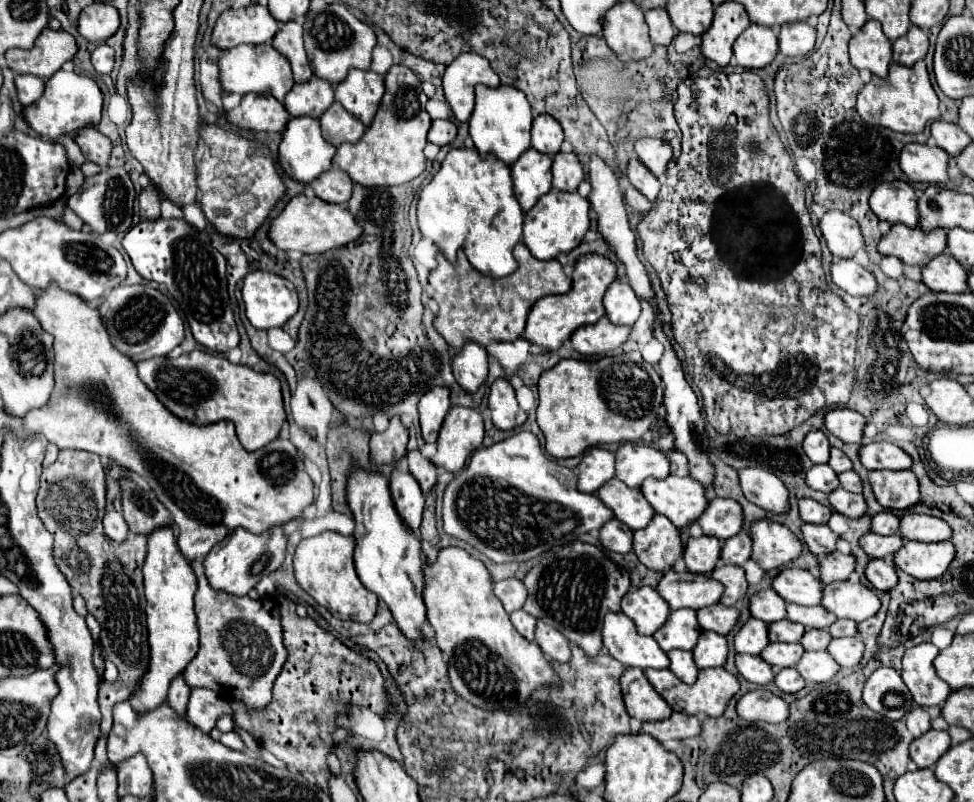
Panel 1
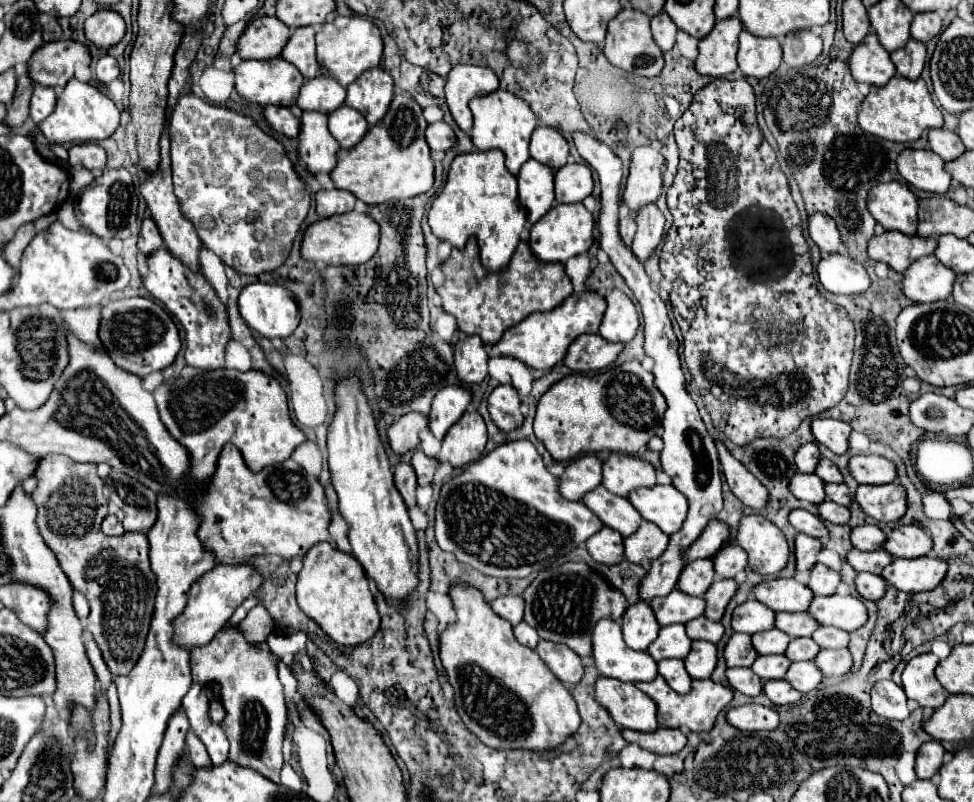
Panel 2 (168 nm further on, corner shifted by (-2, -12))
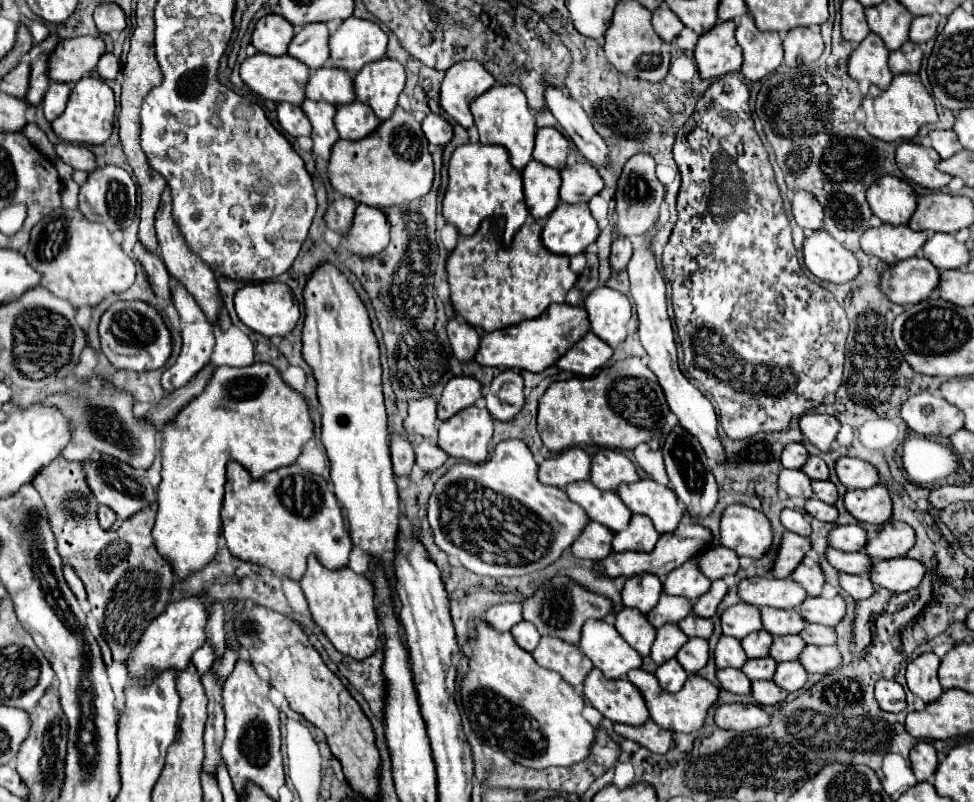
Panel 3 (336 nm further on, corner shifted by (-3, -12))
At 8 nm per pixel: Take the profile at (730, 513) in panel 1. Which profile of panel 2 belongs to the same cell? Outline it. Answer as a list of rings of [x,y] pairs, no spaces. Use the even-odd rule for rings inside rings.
[[[711,520],[705,526],[703,534],[687,550],[683,550],[683,560],[691,562],[697,558],[713,558],[727,542],[729,542],[729,528],[719,520]]]

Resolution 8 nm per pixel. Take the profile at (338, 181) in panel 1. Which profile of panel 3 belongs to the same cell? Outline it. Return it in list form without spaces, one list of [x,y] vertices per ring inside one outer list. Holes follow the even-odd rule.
[[[338,198],[334,200],[326,214],[324,214],[324,220],[326,220],[326,226],[338,234],[346,234],[348,226],[352,224],[352,218],[354,218],[354,210],[356,210],[356,202],[352,198]]]

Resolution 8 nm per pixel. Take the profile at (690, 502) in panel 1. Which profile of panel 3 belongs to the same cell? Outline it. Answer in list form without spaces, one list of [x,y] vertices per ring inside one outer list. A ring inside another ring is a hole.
[[[654,480],[620,486],[618,496],[634,514],[648,516],[660,534],[676,530],[684,516],[684,508],[676,494],[668,486]]]

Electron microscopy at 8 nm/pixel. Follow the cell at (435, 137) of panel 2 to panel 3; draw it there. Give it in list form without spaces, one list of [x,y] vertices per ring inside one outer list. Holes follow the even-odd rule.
[[[428,114],[422,122],[422,130],[430,144],[446,146],[452,140],[452,126],[438,114]]]

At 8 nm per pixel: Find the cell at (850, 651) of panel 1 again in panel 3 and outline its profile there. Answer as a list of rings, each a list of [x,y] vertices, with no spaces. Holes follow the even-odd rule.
[[[806,646],[804,654],[800,654],[804,668],[810,674],[828,674],[842,666],[842,654],[836,646]]]

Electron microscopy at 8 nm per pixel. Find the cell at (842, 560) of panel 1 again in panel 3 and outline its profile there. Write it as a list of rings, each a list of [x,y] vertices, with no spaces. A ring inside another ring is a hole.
[[[804,558],[804,562],[794,570],[792,578],[800,586],[804,586],[808,596],[820,596],[822,588],[824,588],[824,582],[826,582],[824,570],[820,568],[820,564],[812,562],[810,558]]]

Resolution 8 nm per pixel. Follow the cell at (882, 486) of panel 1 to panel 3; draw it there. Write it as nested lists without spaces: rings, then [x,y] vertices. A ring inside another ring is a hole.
[[[876,484],[868,490],[848,490],[844,506],[858,522],[882,526],[892,518],[892,498],[884,484]]]

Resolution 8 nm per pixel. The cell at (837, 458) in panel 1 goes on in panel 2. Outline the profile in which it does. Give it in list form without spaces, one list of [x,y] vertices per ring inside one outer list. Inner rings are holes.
[[[821,458],[821,460],[819,460],[819,464],[817,464],[817,468],[815,468],[815,474],[817,474],[823,482],[843,482],[837,466],[835,466],[831,460],[827,460],[827,458]]]

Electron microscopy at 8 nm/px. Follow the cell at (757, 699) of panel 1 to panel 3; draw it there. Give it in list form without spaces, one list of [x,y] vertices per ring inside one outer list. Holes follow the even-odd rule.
[[[724,704],[716,710],[714,720],[724,730],[754,730],[768,726],[770,716],[754,704]]]

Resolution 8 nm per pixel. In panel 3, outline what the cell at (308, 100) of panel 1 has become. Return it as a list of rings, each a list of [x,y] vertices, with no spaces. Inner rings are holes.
[[[324,66],[310,74],[310,80],[306,86],[306,98],[330,102],[334,106],[348,104],[354,100],[352,80],[350,80],[348,72]]]

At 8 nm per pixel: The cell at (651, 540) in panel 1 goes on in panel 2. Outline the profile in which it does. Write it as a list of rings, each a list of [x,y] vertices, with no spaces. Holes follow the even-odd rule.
[[[643,520],[639,530],[635,530],[635,534],[623,540],[625,558],[635,564],[647,564],[659,558],[665,552],[667,544],[669,544],[669,536],[663,534],[659,526]]]

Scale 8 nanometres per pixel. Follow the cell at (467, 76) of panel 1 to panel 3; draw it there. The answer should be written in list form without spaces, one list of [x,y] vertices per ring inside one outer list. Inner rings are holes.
[[[462,60],[446,70],[440,106],[462,126],[474,126],[470,102],[494,86],[494,76],[478,60]]]

